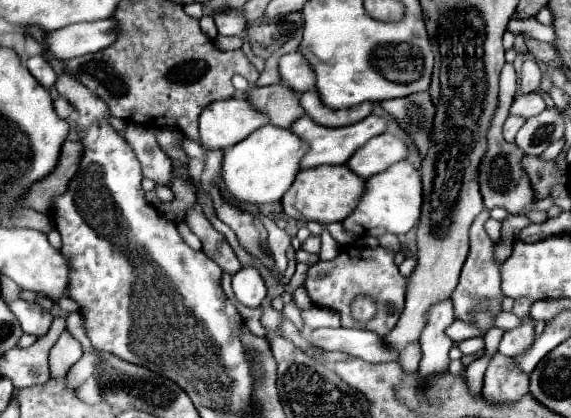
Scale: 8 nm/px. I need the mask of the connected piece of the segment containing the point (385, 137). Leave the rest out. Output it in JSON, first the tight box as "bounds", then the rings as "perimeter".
{"bounds":[347,134,409,178],"perimeter":[[[381,134],[371,138],[355,156],[347,162],[347,166],[359,174],[361,178],[371,178],[375,174],[381,174],[395,162],[407,160],[409,146],[395,138],[393,134]]]}

